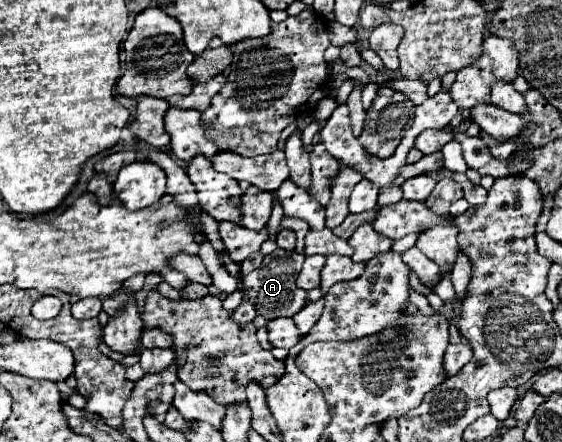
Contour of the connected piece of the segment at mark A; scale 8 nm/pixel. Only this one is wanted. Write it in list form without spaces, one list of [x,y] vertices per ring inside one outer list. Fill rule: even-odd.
[[[275,249],[273,253],[263,257],[263,263],[261,263],[259,269],[255,269],[253,273],[241,277],[243,293],[255,305],[257,315],[263,315],[265,319],[291,317],[291,315],[295,315],[295,311],[299,311],[299,307],[305,307],[307,291],[303,291],[303,289],[299,289],[295,285],[295,279],[297,279],[297,275],[301,271],[303,259],[305,257],[301,253],[297,253],[297,251]]]

